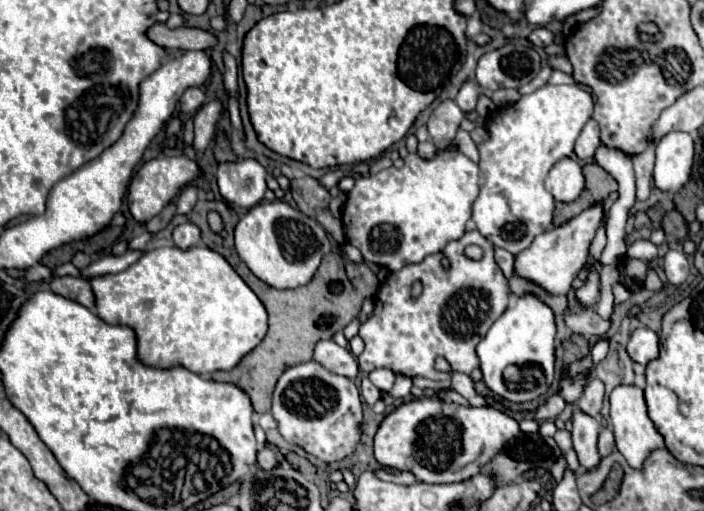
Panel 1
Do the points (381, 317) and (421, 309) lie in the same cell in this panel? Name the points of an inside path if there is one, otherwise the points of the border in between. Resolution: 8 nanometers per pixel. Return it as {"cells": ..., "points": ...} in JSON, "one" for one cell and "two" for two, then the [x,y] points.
{"cells":"one","points":[[401,311]]}

